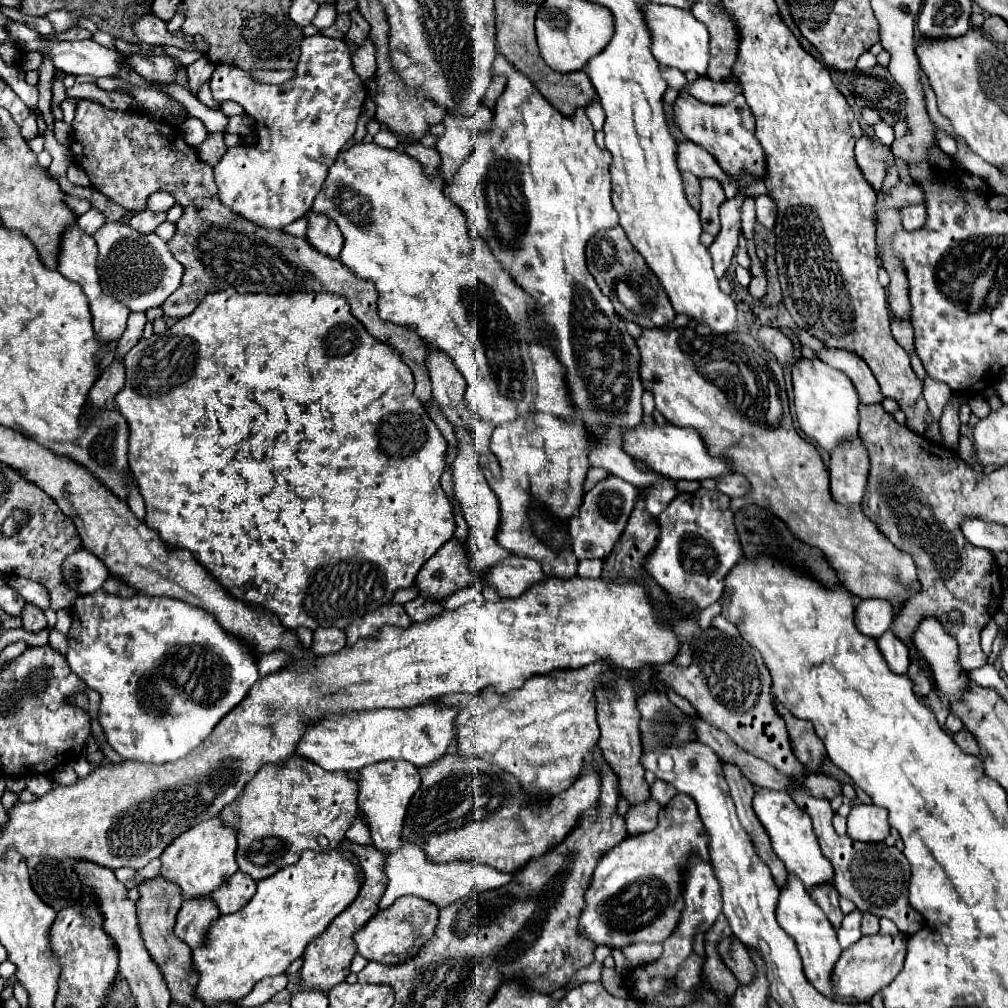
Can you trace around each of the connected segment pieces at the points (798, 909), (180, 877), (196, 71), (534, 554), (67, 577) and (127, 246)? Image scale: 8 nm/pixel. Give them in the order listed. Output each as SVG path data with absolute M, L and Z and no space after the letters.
M788 873L788 881L786 885L780 889L780 899L778 899L778 907L776 907L776 917L780 927L796 941L798 953L802 957L802 965L804 965L804 975L806 979L826 997L830 997L830 969L834 967L834 963L838 961L842 949L838 945L836 939L836 929L834 925L826 919L824 911L820 909L820 905L808 895L806 887L802 885L802 881L798 881L798 877L794 873Z
M216 815L188 829L164 849L164 853L160 855L162 877L178 883L184 897L210 895L218 885L222 885L222 881L226 881L238 871L236 847L236 829L226 827L224 821Z
M202 57L196 63L188 65L188 85L190 85L192 95L196 95L206 81L210 81L212 71L214 71L214 63L206 57Z
M358 143L338 153L310 211L330 217L340 227L344 235L340 261L348 265L356 277L374 283L380 295L378 315L392 323L412 325L420 337L448 353L456 369L464 375L468 383L466 401L472 411L492 425L490 451L502 469L500 479L494 479L486 471L490 487L502 501L502 533L498 535L498 543L514 555L542 561L548 577L574 577L578 559L572 555L572 543L568 541L562 553L554 553L536 539L528 519L530 495L564 523L578 515L584 497L582 485L590 467L586 465L586 433L582 433L582 421L570 413L570 397L566 397L564 381L566 371L558 359L554 359L554 351L546 341L534 341L528 323L530 297L526 297L498 261L494 261L490 247L470 233L466 215L444 195L442 171L438 169L436 175L426 177L420 161L408 153L384 149L376 143Z
M80 547L76 553L64 559L62 577L70 589L86 595L102 587L108 577L108 569L106 565L102 565L102 561L98 561L98 557L94 557L92 551Z
M106 223L92 237L100 251L96 265L104 293L128 305L132 311L160 307L180 287L182 265L174 261L166 241L156 233L142 235L124 223Z

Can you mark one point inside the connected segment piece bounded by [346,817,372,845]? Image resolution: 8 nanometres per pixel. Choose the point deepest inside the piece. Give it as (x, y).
(357, 832)

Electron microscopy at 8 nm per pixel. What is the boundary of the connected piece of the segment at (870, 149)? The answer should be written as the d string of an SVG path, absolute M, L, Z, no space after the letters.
M862 135L856 141L856 163L862 171L862 175L866 177L866 181L872 185L872 189L878 191L882 187L886 169L890 165L888 153L882 149L874 149L874 145L870 145L870 139L866 135Z

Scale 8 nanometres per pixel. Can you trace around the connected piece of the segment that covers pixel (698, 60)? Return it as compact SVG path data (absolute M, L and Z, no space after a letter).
M646 5L646 21L650 25L650 31L654 33L652 41L652 53L654 57L666 65L680 71L696 71L700 77L706 77L708 61L710 61L710 35L706 25L702 25L692 13L686 13L684 9L674 9L670 5Z

